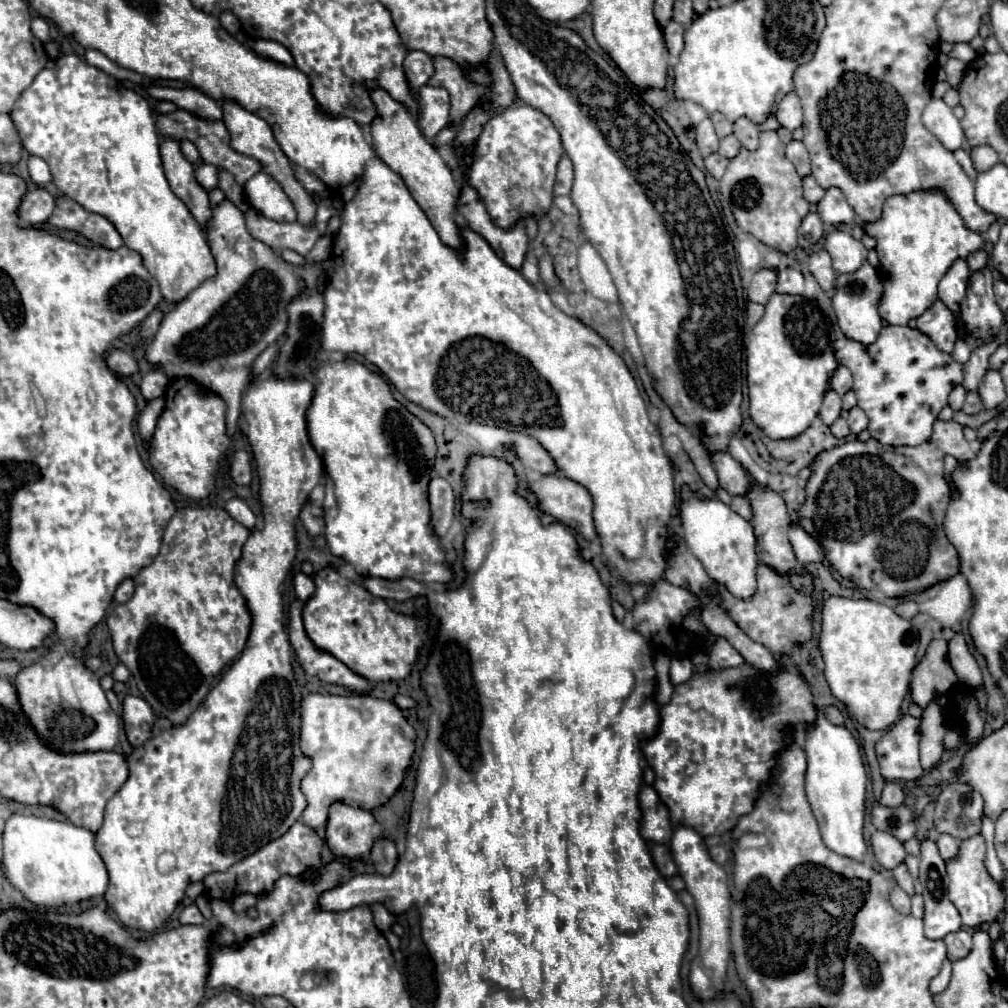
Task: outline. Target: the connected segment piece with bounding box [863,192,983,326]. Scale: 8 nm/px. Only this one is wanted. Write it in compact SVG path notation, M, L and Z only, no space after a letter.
M911 192L907 196L891 196L885 200L883 216L875 224L865 224L865 232L877 238L877 254L881 262L879 278L883 280L883 300L879 304L879 314L889 324L905 326L911 318L919 318L931 302L937 298L937 284L945 276L947 268L957 258L967 258L971 252L983 248L983 238L977 232L965 228L961 216L949 204L949 200L941 192Z

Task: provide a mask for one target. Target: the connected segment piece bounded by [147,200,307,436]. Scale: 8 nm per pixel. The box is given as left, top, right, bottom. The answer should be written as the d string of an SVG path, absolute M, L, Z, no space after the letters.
M229 200L213 208L205 226L205 238L217 262L217 274L199 284L165 314L157 336L147 346L147 360L161 364L161 370L171 378L191 376L201 386L221 394L227 402L227 436L233 436L241 414L241 392L249 382L251 364L269 344L285 334L287 304L307 284L303 280L303 268L285 262L275 250L247 232L243 212Z

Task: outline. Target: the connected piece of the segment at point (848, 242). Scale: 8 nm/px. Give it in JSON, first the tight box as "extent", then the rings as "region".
{"extent":[825,230,867,272],"region":[[[841,230],[827,234],[825,250],[831,254],[833,268],[837,272],[855,272],[867,260],[867,248],[863,242]]]}

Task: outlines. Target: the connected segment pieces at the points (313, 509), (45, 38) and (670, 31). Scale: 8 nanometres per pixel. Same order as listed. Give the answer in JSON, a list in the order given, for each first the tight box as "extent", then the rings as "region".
[{"extent":[299,502,323,536],"region":[[[307,502],[299,512],[299,520],[303,522],[303,526],[311,536],[323,532],[323,510],[319,506],[313,506]]]},{"extent":[30,17,50,44],"region":[[[33,17],[30,27],[32,34],[43,44],[47,43],[50,40],[49,24],[43,17]]]},{"extent":[663,20,685,56],"region":[[[671,20],[665,28],[663,28],[663,36],[665,36],[665,44],[669,48],[671,56],[679,56],[683,50],[683,34],[685,34],[685,26],[677,24],[675,20]]]}]

